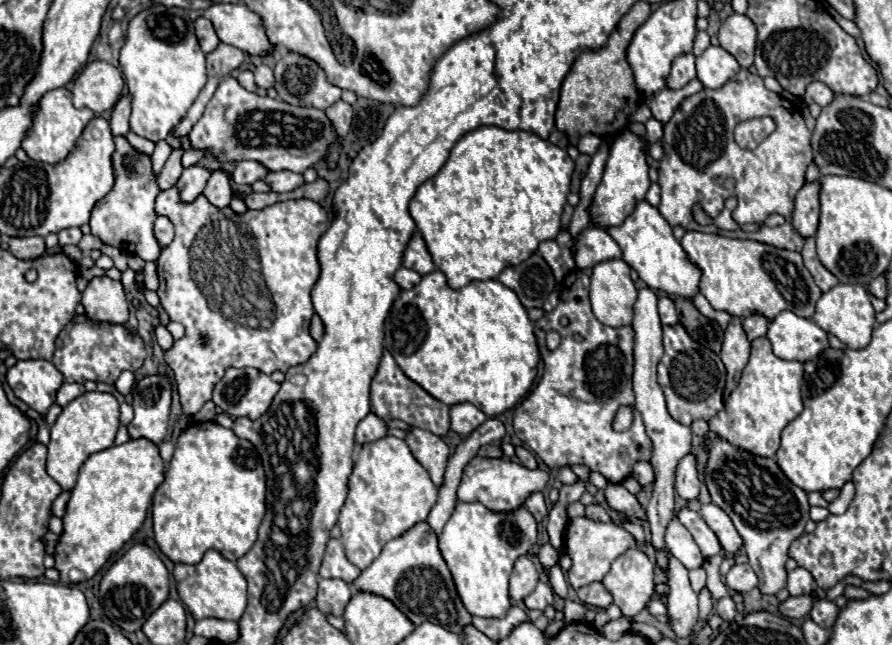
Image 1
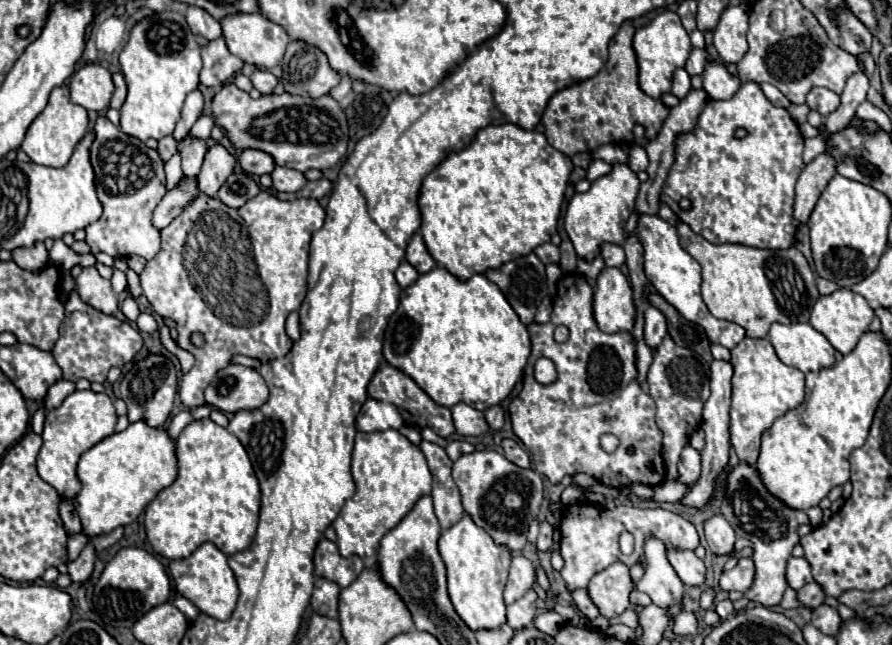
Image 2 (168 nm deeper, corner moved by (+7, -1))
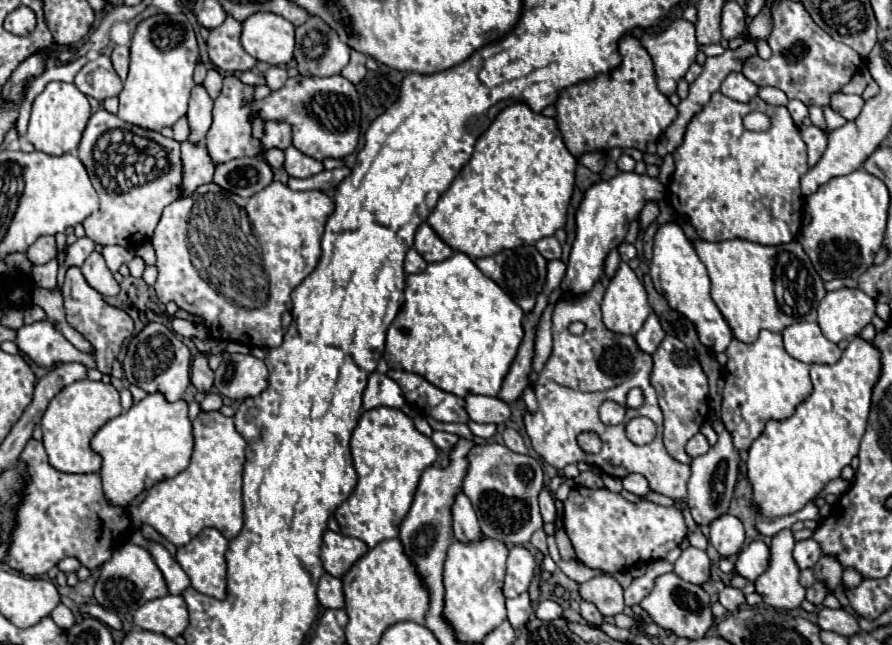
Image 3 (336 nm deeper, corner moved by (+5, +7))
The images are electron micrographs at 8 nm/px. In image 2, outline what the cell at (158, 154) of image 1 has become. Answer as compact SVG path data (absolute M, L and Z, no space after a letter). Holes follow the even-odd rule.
M173 136L161 138L161 140L159 140L159 146L157 146L157 152L159 152L161 160L167 162L167 160L171 158L171 154L177 152L177 142L175 142L175 138L173 138Z

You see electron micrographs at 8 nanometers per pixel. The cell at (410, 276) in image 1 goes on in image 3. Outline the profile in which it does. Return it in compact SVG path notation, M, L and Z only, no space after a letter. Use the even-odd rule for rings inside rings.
M411 248L405 258L405 272L415 274L415 272L423 272L425 268L427 268L427 262L423 260L423 256L415 248Z

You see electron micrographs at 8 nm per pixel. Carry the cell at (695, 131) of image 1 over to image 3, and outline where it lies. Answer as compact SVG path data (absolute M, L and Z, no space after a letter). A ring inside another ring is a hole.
M715 92L711 100L697 112L687 124L683 144L673 152L675 172L669 180L671 206L687 216L689 224L695 228L699 240L723 242L731 238L741 238L765 246L787 244L797 238L799 222L803 214L803 194L799 178L809 170L807 148L799 136L799 130L785 106L771 106L761 98L751 102L735 102L721 92ZM761 110L771 118L769 132L751 132L743 128L743 116Z

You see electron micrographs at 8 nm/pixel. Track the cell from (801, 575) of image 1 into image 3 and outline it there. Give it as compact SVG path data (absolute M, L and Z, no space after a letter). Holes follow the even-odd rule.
M813 538L795 542L793 558L795 558L795 562L799 564L799 568L801 568L801 570L811 568L811 566L813 566L813 564L815 564L815 562L821 558L821 554L823 554L821 544L819 544L817 540L813 540Z

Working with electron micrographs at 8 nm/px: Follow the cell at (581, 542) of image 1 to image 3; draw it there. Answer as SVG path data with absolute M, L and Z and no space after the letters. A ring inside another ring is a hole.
M575 486L565 500L563 526L577 560L607 574L629 570L639 562L661 560L667 556L667 544L679 544L687 534L683 514L673 506L667 508L653 502L633 504L607 488L585 486Z

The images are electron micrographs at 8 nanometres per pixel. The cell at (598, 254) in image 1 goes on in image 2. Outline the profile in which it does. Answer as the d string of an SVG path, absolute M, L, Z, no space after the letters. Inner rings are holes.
M601 244L601 258L605 260L605 266L621 266L625 262L625 252L619 244Z

